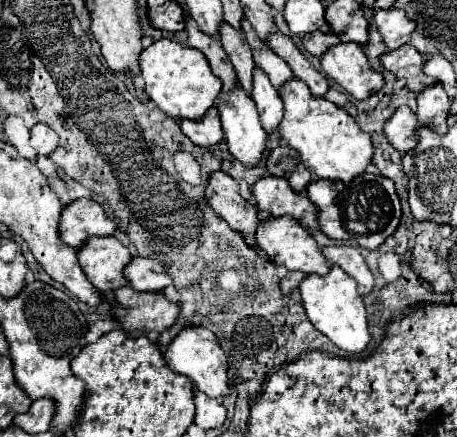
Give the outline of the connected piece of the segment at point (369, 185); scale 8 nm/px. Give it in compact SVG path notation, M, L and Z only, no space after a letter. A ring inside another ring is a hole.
M361 174L351 184L343 182L331 182L331 180L317 180L311 182L307 188L309 200L319 208L319 224L321 230L335 240L345 240L359 244L367 250L377 250L387 236L395 232L395 228L401 222L401 206L399 196L393 188L393 182L383 176L375 174ZM353 186L357 186L353 190Z

